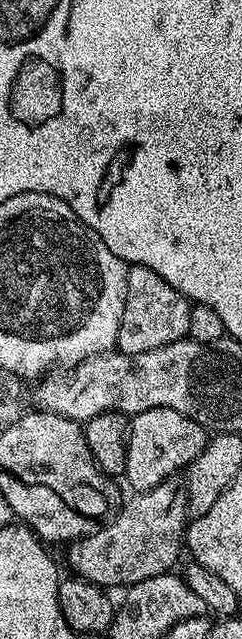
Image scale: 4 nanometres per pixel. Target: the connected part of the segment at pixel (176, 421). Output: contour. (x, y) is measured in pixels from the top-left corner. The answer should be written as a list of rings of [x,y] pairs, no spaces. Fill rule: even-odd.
[[[167,407],[134,413],[129,421],[125,442],[127,457],[124,480],[129,480],[130,487],[137,493],[154,489],[159,483],[170,480],[177,472],[180,474],[188,467],[201,454],[209,438],[210,434],[199,423],[195,423],[195,419],[187,419],[187,415],[171,411]]]

